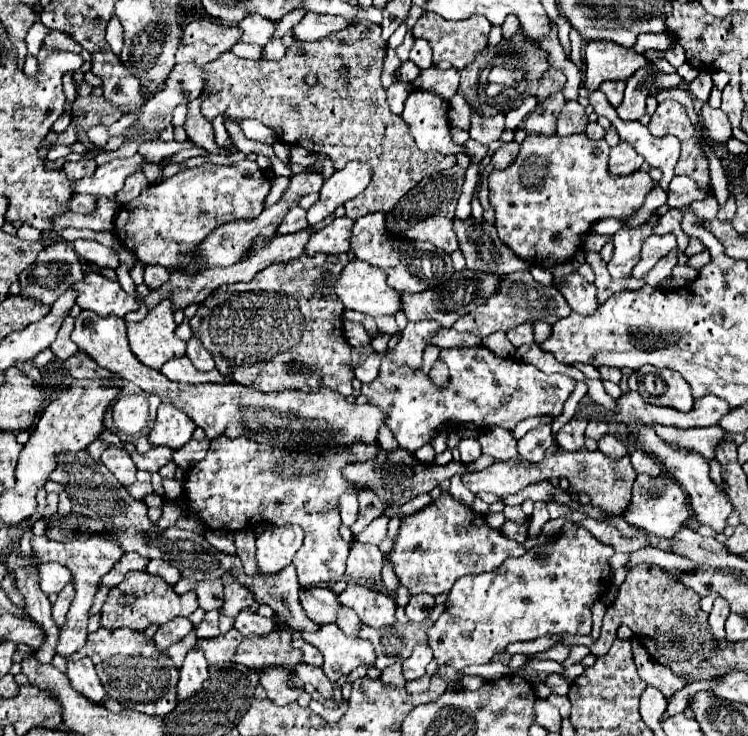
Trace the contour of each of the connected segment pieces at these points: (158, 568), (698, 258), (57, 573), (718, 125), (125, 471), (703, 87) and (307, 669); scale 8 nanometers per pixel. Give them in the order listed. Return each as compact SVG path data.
M150 560L148 572L150 572L150 574L156 574L156 576L160 576L160 578L164 578L166 584L170 584L170 586L176 586L178 580L182 578L182 574L178 572L178 568L174 568L172 564L168 564L166 560Z
M706 250L694 254L694 256L690 256L690 258L686 260L686 264L688 264L690 268L694 268L694 270L700 270L702 266L706 266L706 262L710 262L710 254L708 254Z
M58 562L38 564L38 574L40 574L42 592L46 592L46 594L58 594L66 584L70 584L74 580L72 572Z
M708 102L702 106L702 122L714 142L726 144L732 138L732 128L730 128L728 116L722 110L710 108Z
M108 446L102 452L100 462L122 482L122 484L134 484L136 482L136 466L128 452L118 446Z
M700 72L700 74L690 82L690 86L688 86L688 92L690 92L696 100L700 100L700 102L706 102L706 100L708 100L710 90L712 90L712 78L710 78L710 74L706 74L706 72Z
M298 664L296 666L296 676L308 684L312 684L326 700L332 700L332 692L334 692L334 686L332 682L326 678L324 670L322 668L316 668L316 666L310 666L310 664Z

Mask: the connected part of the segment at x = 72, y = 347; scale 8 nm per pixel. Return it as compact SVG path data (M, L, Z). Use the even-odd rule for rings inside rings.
M66 316L66 320L62 322L62 328L58 332L58 338L54 340L54 344L50 344L50 350L60 360L68 360L70 356L74 356L78 352L78 346L70 340L70 332L72 330L74 330L74 318Z

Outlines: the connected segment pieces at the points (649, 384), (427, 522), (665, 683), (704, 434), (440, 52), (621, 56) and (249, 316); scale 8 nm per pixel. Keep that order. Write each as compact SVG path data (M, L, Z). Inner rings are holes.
M646 368L646 376L638 378L638 392L654 406L668 406L680 412L694 408L694 398L686 380L674 370Z
M442 496L424 510L402 518L400 532L394 540L386 560L392 564L400 584L408 588L410 596L420 592L442 594L450 592L454 582L466 574L482 574L496 570L506 558L518 558L526 550L516 540L508 540L500 530L492 530L482 516L464 506L452 496Z
M632 638L632 650L634 650L634 660L636 660L636 666L638 666L638 674L640 678L658 688L666 700L670 700L674 696L674 692L678 692L680 688L686 686L686 680L676 676L668 666L662 666L658 664L656 660L652 660L646 652L646 648L636 640Z
M652 425L654 432L668 444L678 444L688 450L698 450L698 454L706 460L714 458L714 446L718 446L720 440L724 440L724 432L720 426L710 428L690 428L690 430L678 430L663 425Z
M424 12L422 17L417 20L412 33L414 38L424 38L430 42L434 66L442 60L448 60L448 62L452 62L452 66L456 70L462 70L480 54L480 50L484 50L488 46L490 28L492 28L492 24L484 16L472 16L468 20L450 21L444 20L433 12Z
M586 40L584 86L594 92L606 80L628 80L638 68L648 66L648 60L642 54L628 50L630 48L624 48L610 40Z
M302 254L292 262L273 264L250 283L241 283L241 290L228 285L208 296L190 320L192 332L212 354L218 372L242 386L260 392L330 388L350 396L354 372L348 368L350 346L342 332L344 308L330 292L318 292L318 280L326 272L338 276L346 264L346 254L316 254L314 258ZM284 281L290 281L290 290L284 290ZM292 358L312 366L314 372L290 376L286 362Z

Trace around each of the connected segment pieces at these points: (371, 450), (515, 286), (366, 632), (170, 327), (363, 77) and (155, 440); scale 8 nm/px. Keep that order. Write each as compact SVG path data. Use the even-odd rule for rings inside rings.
M218 436L210 440L206 458L188 472L184 484L188 510L196 514L206 528L214 530L252 530L260 522L278 526L298 524L304 530L304 544L294 556L300 586L310 588L336 582L344 576L350 550L350 544L338 534L338 496L344 492L362 492L342 478L342 468L346 464L374 460L380 450L380 446L354 444L350 448L328 450L326 456L318 456L318 464L314 464L314 454L264 448L246 436L234 440Z
M528 270L508 274L500 286L500 294L492 296L484 306L478 306L468 316L462 316L452 328L458 332L476 332L478 336L490 336L494 332L508 332L526 322L548 322L550 326L556 320L572 314L572 308L566 304L564 296L556 290L556 286L544 286L532 278Z
M426 618L418 624L410 622L408 626L390 626L390 628L372 628L366 624L360 624L358 638L366 638L374 644L376 650L376 668L384 670L392 666L394 662L406 660L416 644L422 644L428 640L428 628L432 626L432 620Z
M162 300L138 324L128 324L128 340L134 356L148 368L160 370L166 360L182 358L186 342L176 336L170 300Z
M358 22L318 42L296 42L286 48L282 60L274 62L264 58L256 62L244 60L226 52L204 66L202 94L206 94L206 100L200 104L200 110L208 120L222 112L260 120L276 132L278 140L322 154L330 158L334 168L344 168L350 160L368 162L373 170L372 180L364 193L344 204L346 216L356 220L374 212L390 212L424 176L452 168L456 156L420 152L402 116L390 112L380 82L384 56L386 42L380 36L380 26L372 22ZM342 68L348 70L346 78ZM308 74L316 74L318 84L306 84Z
M160 404L156 424L148 434L148 440L152 446L168 446L170 450L178 450L190 442L194 430L196 424L184 412L172 404Z

